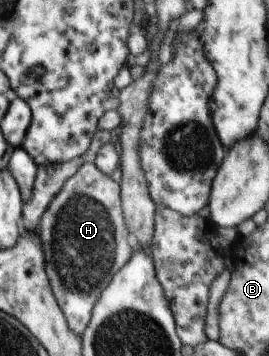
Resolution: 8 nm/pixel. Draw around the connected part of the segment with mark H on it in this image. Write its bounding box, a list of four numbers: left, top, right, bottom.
[37,163,131,337]

